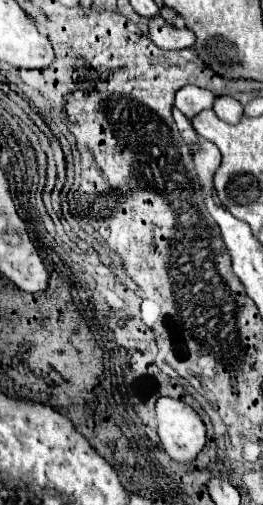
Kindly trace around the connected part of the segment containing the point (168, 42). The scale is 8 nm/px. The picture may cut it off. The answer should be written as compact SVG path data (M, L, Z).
M162 16L150 18L148 34L150 34L152 42L164 50L182 50L182 48L190 48L194 44L194 34L188 28L180 30L180 28L168 24Z

